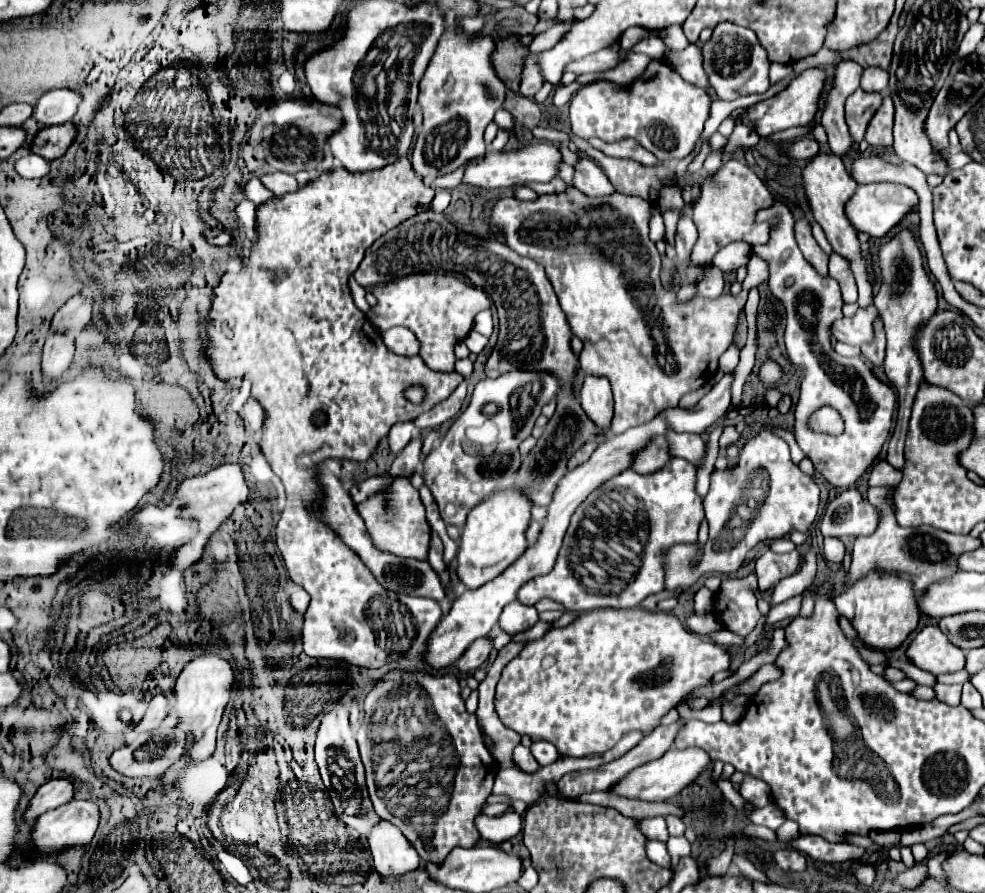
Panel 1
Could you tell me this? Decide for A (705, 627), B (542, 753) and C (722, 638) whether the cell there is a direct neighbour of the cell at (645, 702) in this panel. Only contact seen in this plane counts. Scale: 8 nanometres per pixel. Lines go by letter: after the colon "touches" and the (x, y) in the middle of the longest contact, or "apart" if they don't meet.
A: touches (694, 633)
B: touches (551, 743)
C: touches (716, 643)

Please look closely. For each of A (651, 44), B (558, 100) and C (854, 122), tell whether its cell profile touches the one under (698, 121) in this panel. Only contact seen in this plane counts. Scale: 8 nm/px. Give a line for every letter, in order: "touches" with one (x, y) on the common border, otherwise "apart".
A: touches (659, 59)
B: touches (575, 93)
C: apart

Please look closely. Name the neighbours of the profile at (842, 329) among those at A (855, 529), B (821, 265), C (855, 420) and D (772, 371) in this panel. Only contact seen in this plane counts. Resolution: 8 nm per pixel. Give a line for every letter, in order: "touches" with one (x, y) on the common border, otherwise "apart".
A: apart
B: apart
C: touches (830, 326)
D: apart

